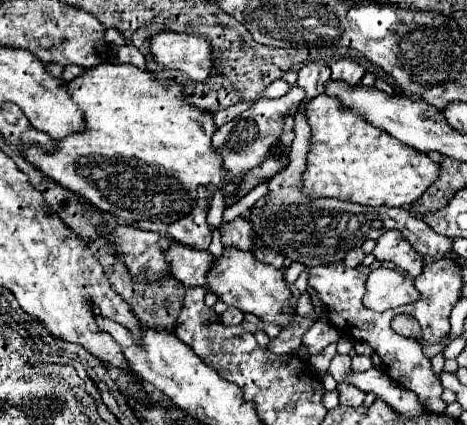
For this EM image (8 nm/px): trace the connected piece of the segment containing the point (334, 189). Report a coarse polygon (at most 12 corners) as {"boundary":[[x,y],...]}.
{"boundary":[[327,94],[301,192],[407,206],[439,164]]}

